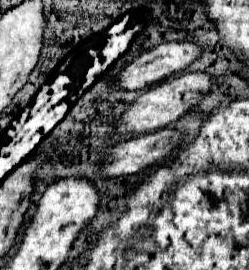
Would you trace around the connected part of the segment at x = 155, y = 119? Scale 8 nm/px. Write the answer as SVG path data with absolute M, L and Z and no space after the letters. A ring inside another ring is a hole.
M188 73L182 77L168 77L168 79L160 81L158 85L152 85L146 93L136 97L130 103L130 107L122 113L112 137L122 135L122 133L134 133L134 135L150 133L150 131L162 129L162 127L178 121L190 107L194 107L206 95L210 85L212 85L212 77L206 73Z

